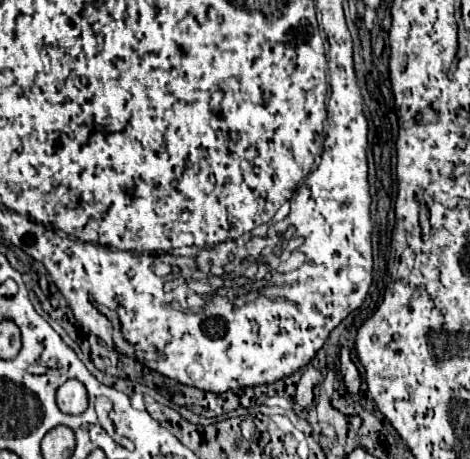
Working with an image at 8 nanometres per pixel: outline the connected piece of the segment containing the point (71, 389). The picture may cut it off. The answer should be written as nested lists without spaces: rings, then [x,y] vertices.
[[[69,379],[57,391],[57,405],[63,413],[79,415],[87,409],[87,389],[81,381]]]

